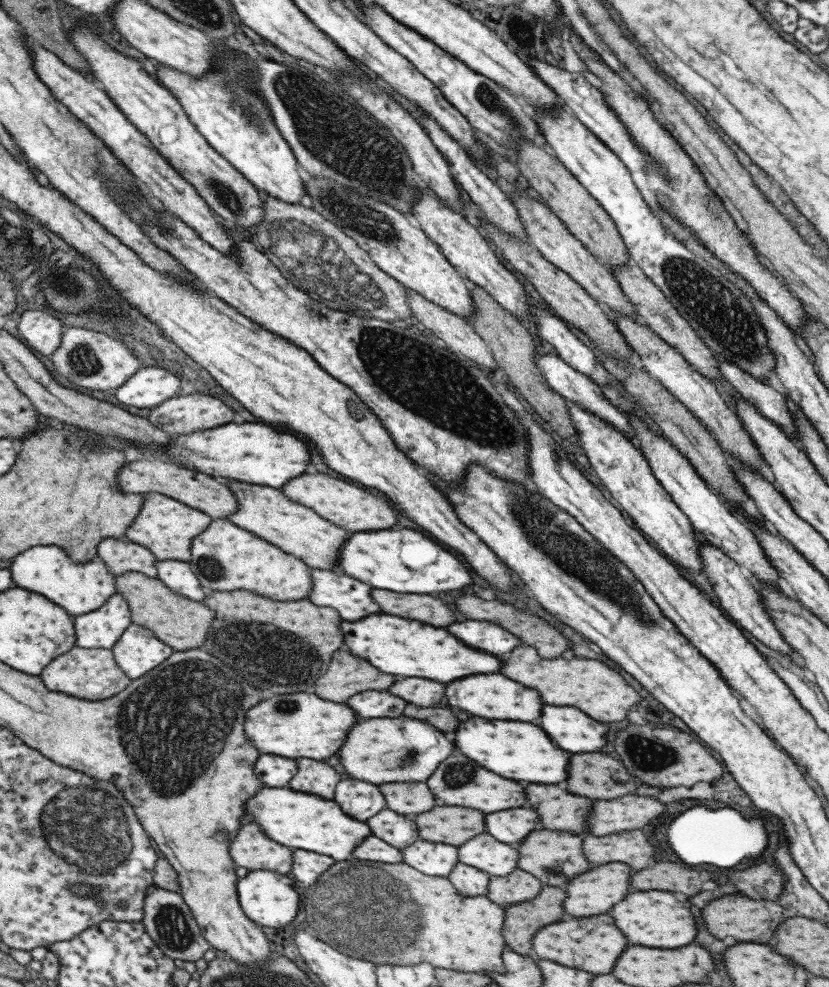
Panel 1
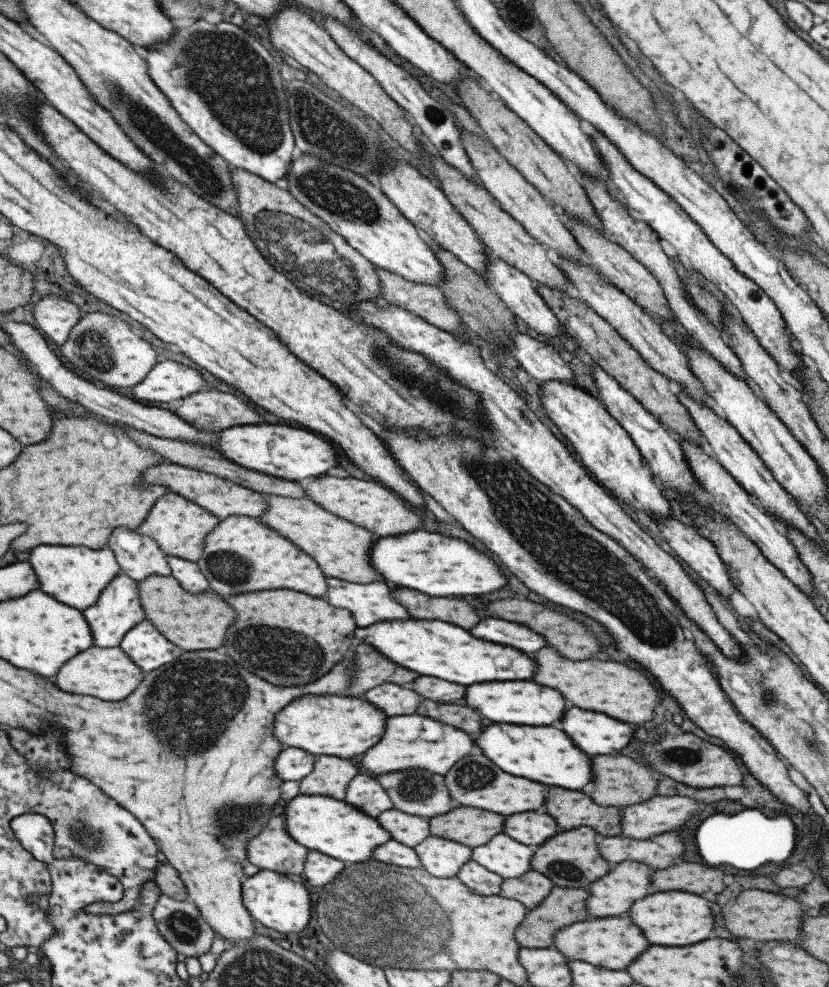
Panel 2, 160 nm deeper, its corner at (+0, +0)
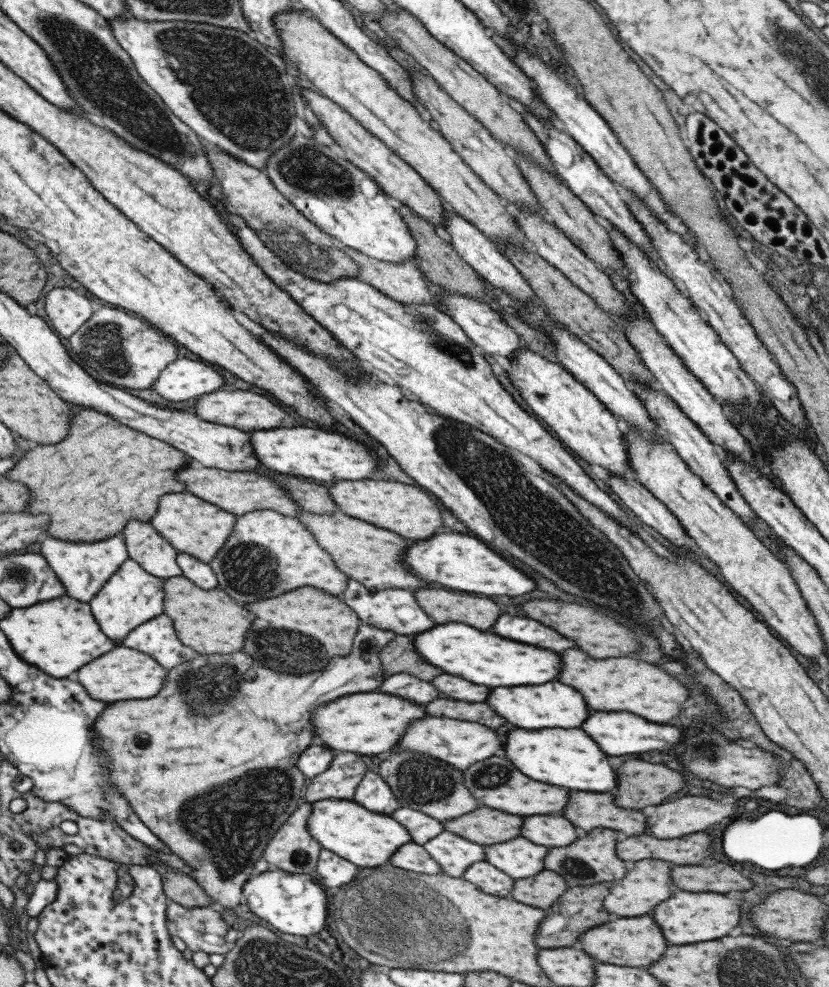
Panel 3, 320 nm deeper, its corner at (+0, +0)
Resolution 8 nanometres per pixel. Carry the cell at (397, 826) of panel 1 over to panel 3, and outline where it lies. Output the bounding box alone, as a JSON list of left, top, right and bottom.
[389,807,444,845]

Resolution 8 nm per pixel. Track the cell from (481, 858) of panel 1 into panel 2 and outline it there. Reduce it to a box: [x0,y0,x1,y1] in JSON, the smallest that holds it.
[470,834,533,879]

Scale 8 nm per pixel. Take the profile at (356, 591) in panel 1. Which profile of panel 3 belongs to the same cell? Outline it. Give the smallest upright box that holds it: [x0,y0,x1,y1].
[339,579,435,635]

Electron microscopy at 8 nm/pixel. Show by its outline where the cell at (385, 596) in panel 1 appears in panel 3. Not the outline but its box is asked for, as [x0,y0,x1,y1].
[413,586,499,631]

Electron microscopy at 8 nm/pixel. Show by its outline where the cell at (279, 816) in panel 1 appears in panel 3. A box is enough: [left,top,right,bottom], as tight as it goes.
[306,800,412,868]

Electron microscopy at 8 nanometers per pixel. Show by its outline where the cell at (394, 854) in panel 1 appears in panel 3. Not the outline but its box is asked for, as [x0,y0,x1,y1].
[388,842,442,874]

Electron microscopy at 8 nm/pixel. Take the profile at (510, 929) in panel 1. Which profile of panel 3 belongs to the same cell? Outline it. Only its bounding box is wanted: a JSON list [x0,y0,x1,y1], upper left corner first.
[534,883,617,949]

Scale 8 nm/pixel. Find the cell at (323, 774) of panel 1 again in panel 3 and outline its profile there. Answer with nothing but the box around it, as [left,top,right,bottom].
[304,752,367,803]

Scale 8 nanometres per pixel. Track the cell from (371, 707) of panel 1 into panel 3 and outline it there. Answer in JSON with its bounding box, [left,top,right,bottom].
[379,674,441,704]

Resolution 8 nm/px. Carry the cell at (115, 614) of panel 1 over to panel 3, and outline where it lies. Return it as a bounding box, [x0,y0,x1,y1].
[88,558,163,645]

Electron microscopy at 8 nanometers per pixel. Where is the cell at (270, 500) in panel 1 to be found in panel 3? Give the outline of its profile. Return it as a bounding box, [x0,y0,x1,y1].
[299,509,429,591]

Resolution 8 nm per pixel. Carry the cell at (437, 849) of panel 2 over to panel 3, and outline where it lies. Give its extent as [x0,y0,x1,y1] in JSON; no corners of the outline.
[422,832,484,877]

